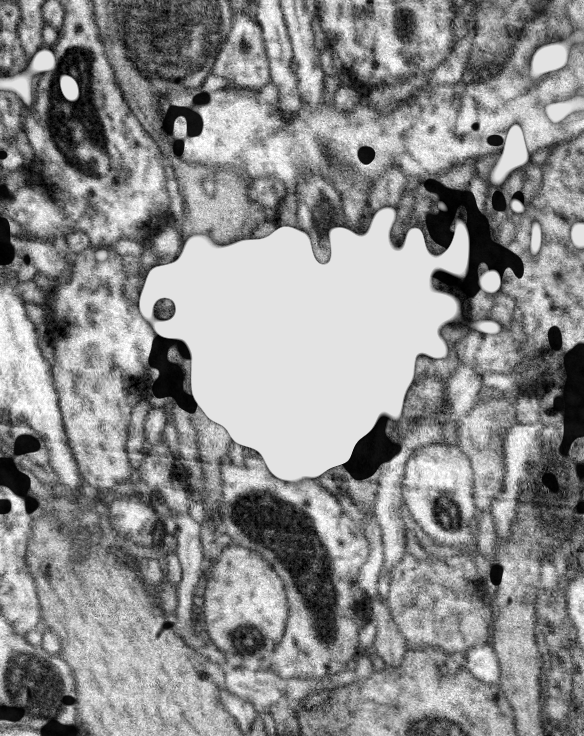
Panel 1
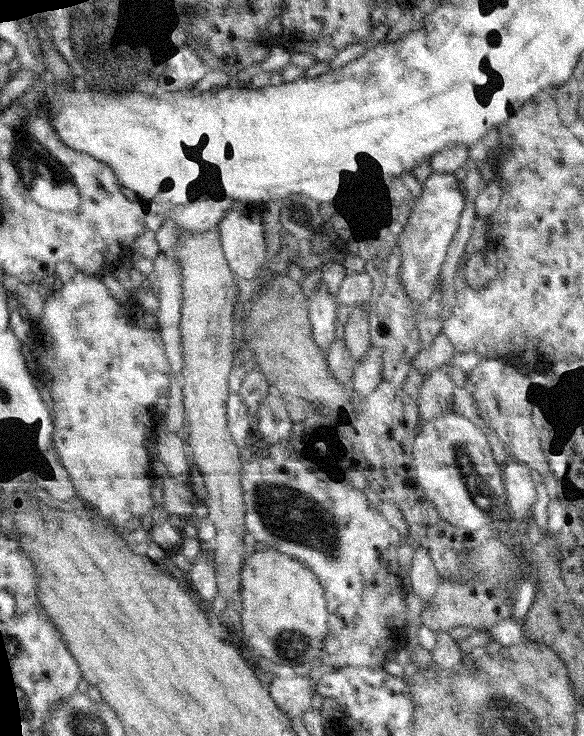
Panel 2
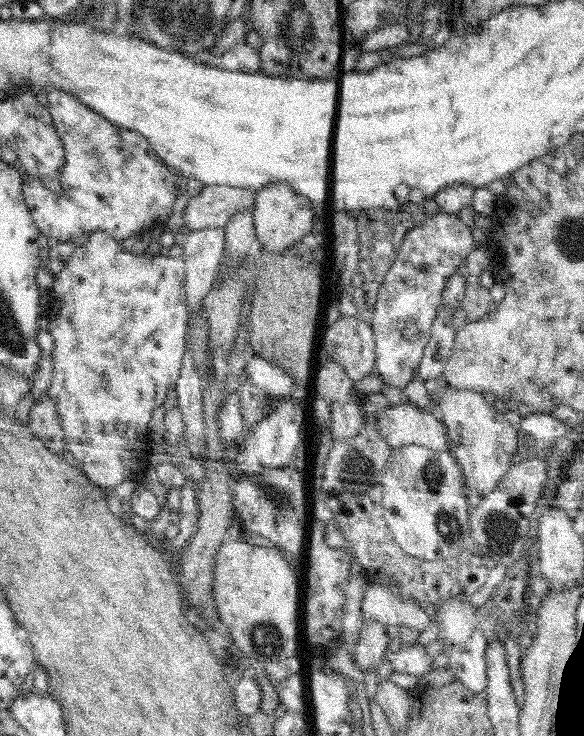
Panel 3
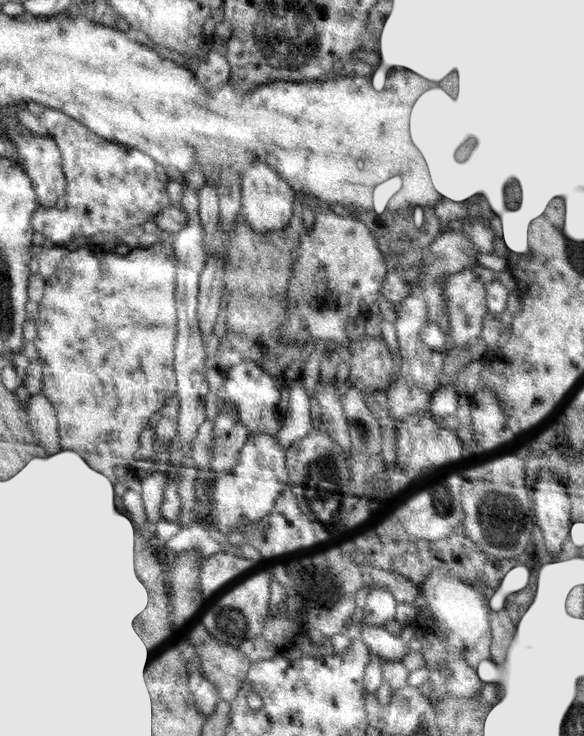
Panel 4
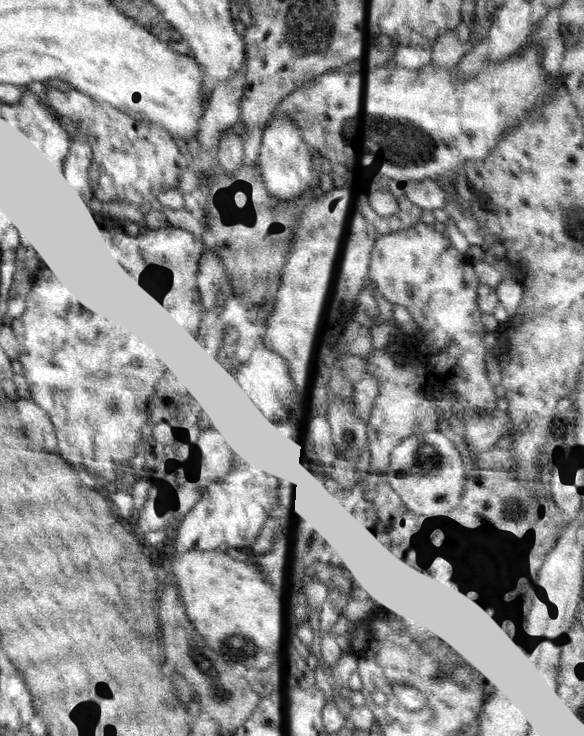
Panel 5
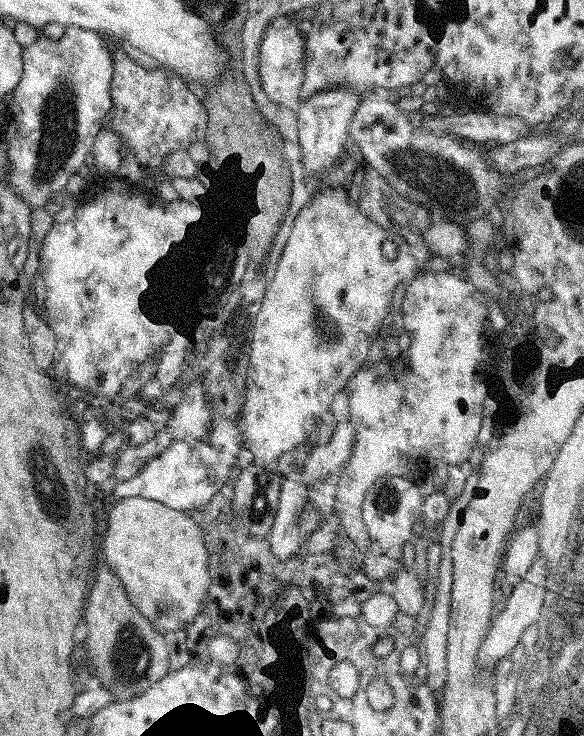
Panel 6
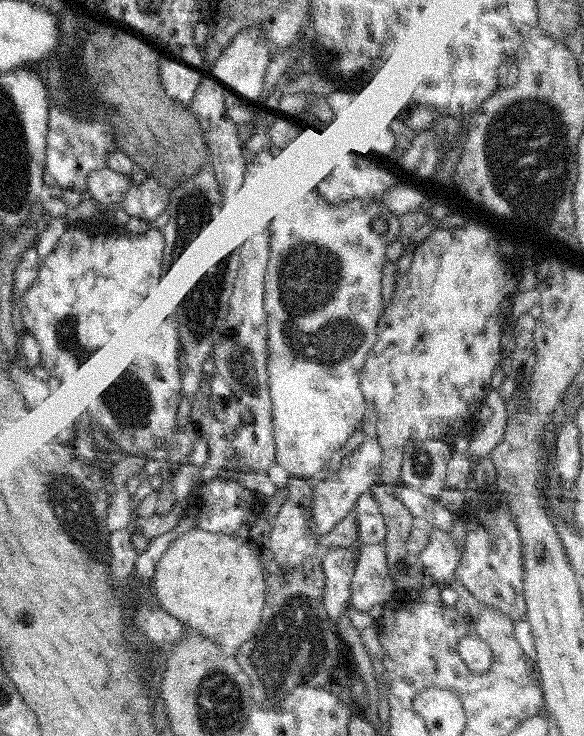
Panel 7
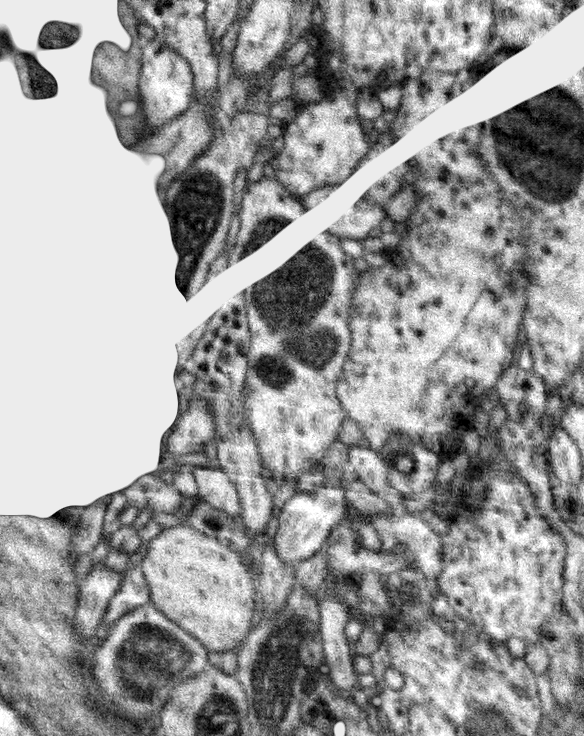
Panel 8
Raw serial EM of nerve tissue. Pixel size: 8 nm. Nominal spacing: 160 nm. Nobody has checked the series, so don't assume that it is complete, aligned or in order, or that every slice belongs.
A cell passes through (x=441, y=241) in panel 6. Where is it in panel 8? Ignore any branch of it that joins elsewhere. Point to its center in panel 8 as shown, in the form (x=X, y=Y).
(x=355, y=219)

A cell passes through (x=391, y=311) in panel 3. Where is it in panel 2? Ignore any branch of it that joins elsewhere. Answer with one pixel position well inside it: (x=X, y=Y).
(x=432, y=225)

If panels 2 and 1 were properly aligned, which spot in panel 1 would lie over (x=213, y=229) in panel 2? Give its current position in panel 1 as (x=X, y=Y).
(x=237, y=218)

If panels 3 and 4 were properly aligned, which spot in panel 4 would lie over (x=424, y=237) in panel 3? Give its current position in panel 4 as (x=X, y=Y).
(x=444, y=242)

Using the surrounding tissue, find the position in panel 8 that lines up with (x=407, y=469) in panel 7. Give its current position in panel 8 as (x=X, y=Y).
(x=402, y=480)

